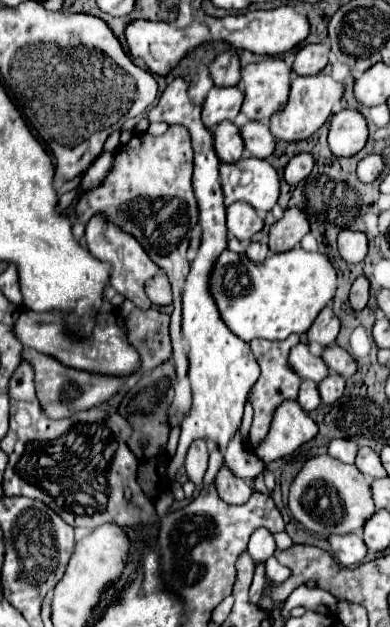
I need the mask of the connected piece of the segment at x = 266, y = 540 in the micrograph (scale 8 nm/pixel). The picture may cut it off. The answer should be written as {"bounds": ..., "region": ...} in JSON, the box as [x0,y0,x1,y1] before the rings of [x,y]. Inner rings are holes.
{"bounds":[249,527,275,561],"region":[[[259,527],[249,541],[249,553],[251,557],[255,557],[255,561],[267,561],[275,551],[275,539],[273,533],[267,531],[265,527]]]}

